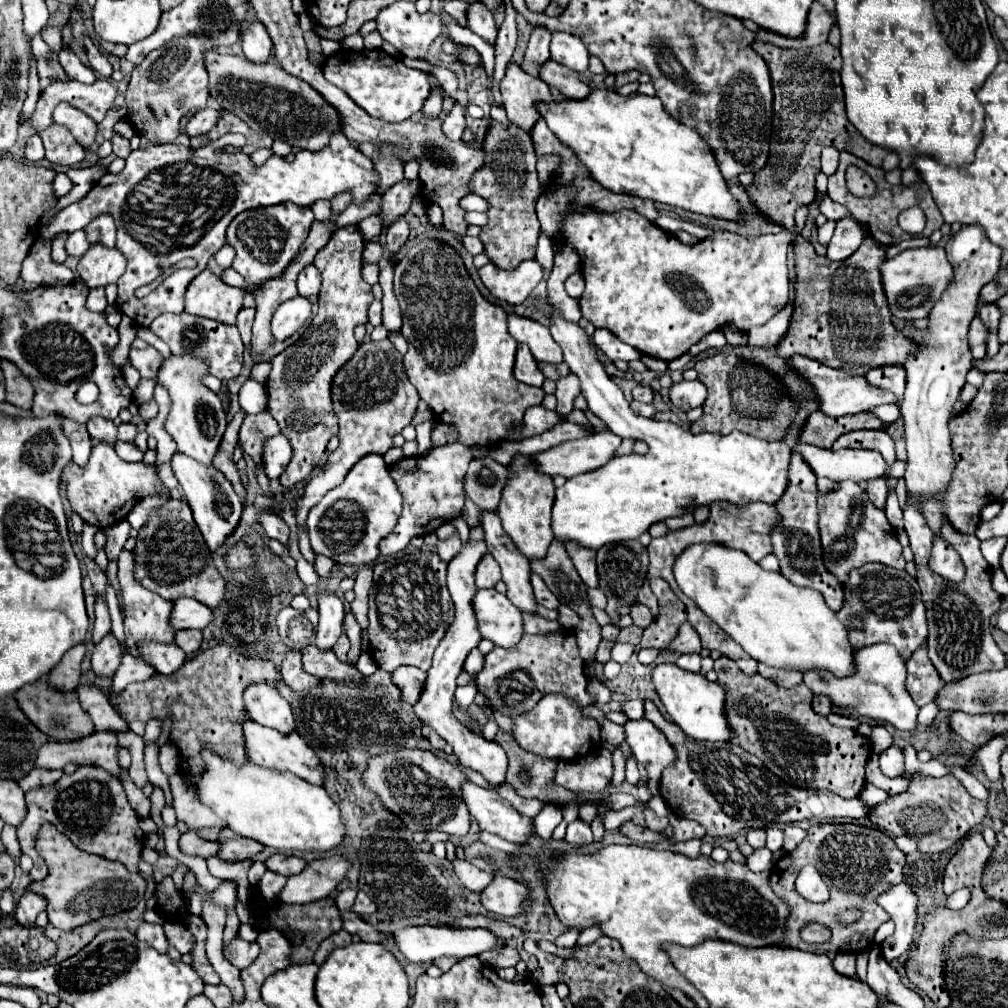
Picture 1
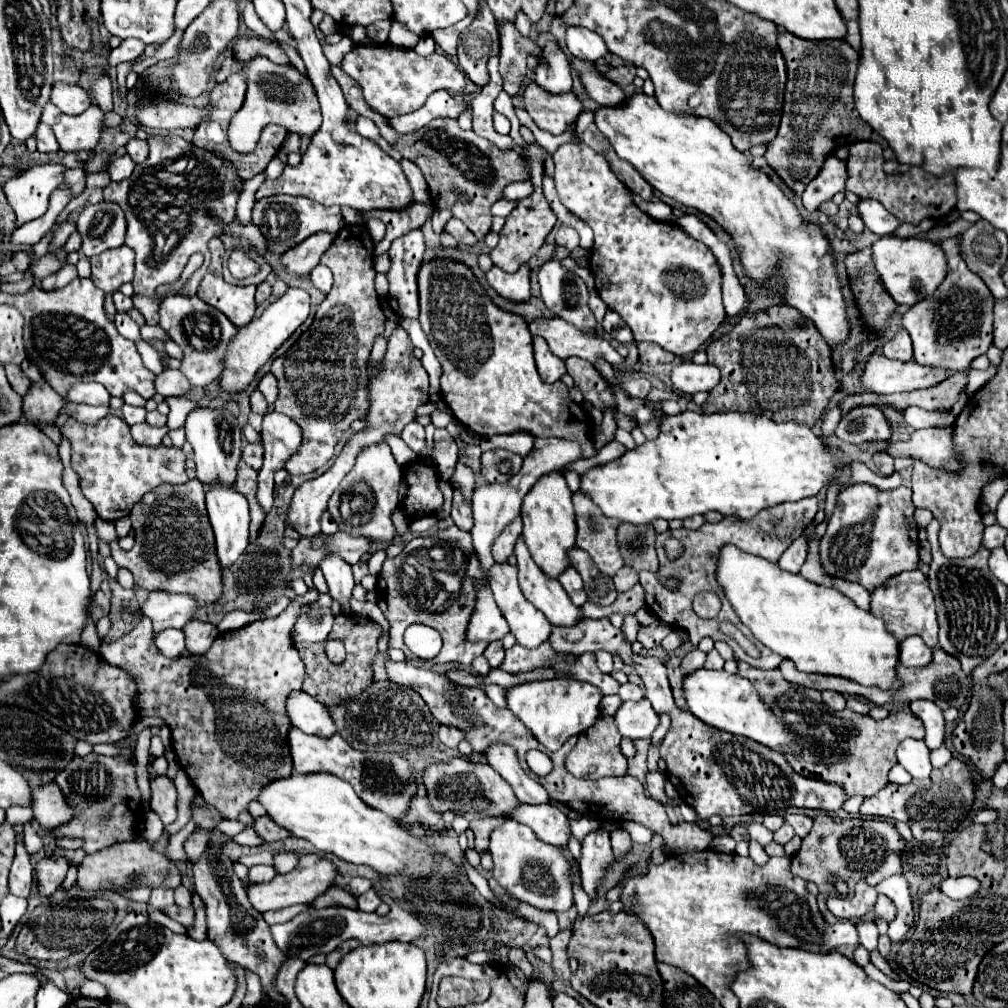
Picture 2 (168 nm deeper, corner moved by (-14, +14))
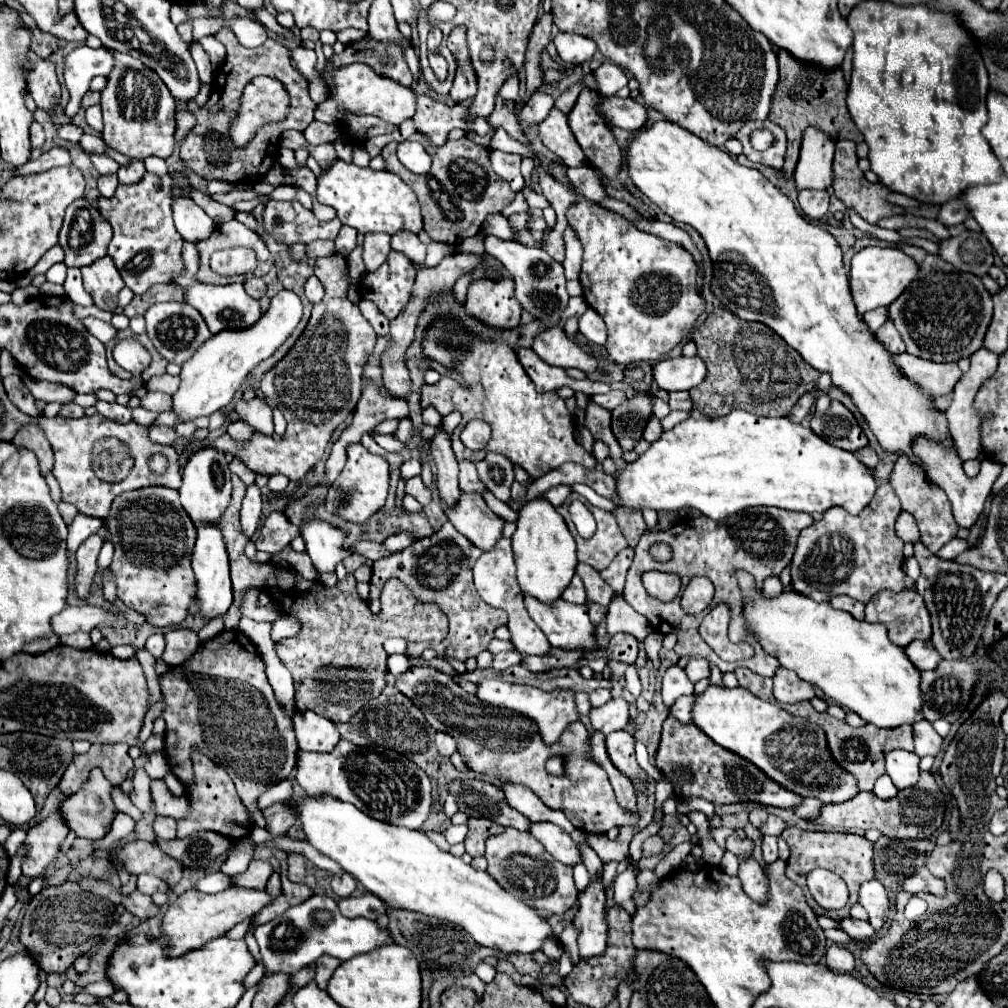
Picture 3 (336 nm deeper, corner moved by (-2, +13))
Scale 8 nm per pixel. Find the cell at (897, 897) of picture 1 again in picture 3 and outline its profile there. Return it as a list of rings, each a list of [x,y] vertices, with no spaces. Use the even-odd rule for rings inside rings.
[[[877,879],[863,883],[859,889],[859,903],[867,909],[869,923],[873,925],[873,929],[881,931],[889,919],[889,913],[891,913],[889,893],[883,887],[883,883],[879,883]]]

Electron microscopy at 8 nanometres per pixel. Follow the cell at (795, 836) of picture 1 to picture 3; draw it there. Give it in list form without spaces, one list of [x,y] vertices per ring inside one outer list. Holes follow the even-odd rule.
[[[769,815],[767,823],[761,827],[761,833],[763,833],[763,835],[775,835],[775,837],[779,837],[779,835],[785,831],[785,827],[787,827],[787,823],[785,823],[781,817]]]

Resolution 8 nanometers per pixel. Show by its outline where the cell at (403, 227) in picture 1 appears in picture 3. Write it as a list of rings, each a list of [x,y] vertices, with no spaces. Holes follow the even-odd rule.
[[[391,251],[387,261],[375,271],[375,273],[365,273],[361,279],[361,289],[363,289],[363,297],[371,299],[381,313],[385,313],[387,319],[395,319],[407,305],[407,301],[411,299],[411,291],[413,291],[413,283],[415,283],[415,267],[411,265],[409,257],[401,251]]]

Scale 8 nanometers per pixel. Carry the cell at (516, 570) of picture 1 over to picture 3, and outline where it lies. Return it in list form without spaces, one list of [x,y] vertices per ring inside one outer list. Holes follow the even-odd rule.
[[[525,593],[523,603],[529,617],[541,627],[553,647],[581,647],[585,651],[597,647],[595,625],[589,621],[587,605],[575,605],[563,599],[557,599],[555,603],[543,603]]]

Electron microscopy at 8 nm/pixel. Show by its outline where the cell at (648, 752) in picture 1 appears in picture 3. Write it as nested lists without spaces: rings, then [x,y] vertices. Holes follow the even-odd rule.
[[[615,697],[601,707],[593,707],[589,713],[589,723],[603,735],[621,731],[629,723],[629,703],[623,697]]]

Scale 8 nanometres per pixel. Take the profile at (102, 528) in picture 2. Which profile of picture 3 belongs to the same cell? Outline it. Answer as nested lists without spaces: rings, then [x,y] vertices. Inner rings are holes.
[[[97,533],[89,535],[77,549],[77,595],[79,597],[87,597],[89,595],[89,587],[93,583],[93,577],[97,573],[97,555],[101,551],[101,545],[105,543],[105,539]]]

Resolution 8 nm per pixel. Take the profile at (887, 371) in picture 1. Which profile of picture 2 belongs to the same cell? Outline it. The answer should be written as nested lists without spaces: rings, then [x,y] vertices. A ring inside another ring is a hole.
[[[899,330],[889,342],[885,342],[883,346],[883,354],[887,358],[895,358],[895,360],[911,360],[913,358],[913,348],[911,348],[911,338],[907,334],[907,330]]]

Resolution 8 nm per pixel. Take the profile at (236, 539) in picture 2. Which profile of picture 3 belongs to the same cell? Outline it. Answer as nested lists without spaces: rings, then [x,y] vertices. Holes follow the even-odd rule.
[[[203,523],[197,527],[197,543],[193,549],[193,571],[197,579],[197,601],[201,605],[201,615],[213,619],[225,613],[233,603],[233,587],[229,577],[229,553],[221,529],[213,523]]]

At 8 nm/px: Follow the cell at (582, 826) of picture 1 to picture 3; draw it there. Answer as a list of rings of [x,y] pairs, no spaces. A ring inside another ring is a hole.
[[[601,875],[589,881],[583,891],[579,891],[579,907],[573,917],[573,927],[577,929],[577,943],[581,945],[583,959],[603,953],[607,943],[607,923]]]

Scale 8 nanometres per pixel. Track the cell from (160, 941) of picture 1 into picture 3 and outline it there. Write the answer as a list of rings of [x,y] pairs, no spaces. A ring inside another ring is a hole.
[[[139,875],[137,889],[141,893],[145,893],[145,895],[153,895],[157,891],[167,891],[167,885],[159,877],[155,877],[155,875]]]

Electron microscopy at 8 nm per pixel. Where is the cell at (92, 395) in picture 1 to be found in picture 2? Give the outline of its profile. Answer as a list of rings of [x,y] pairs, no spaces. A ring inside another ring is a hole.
[[[79,384],[71,386],[71,392],[65,400],[73,404],[89,404],[89,406],[109,406],[109,394],[99,384]]]

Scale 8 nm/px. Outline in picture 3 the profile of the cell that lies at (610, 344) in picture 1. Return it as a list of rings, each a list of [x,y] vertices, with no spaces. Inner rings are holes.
[[[589,309],[579,319],[579,333],[583,333],[587,337],[587,341],[589,343],[595,343],[595,345],[605,345],[607,343],[607,337],[609,337],[603,319],[593,309]]]

